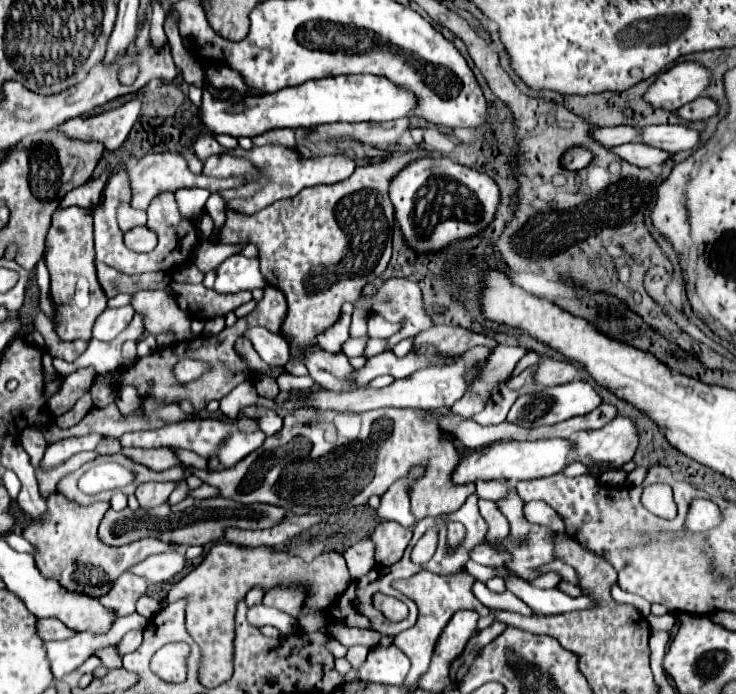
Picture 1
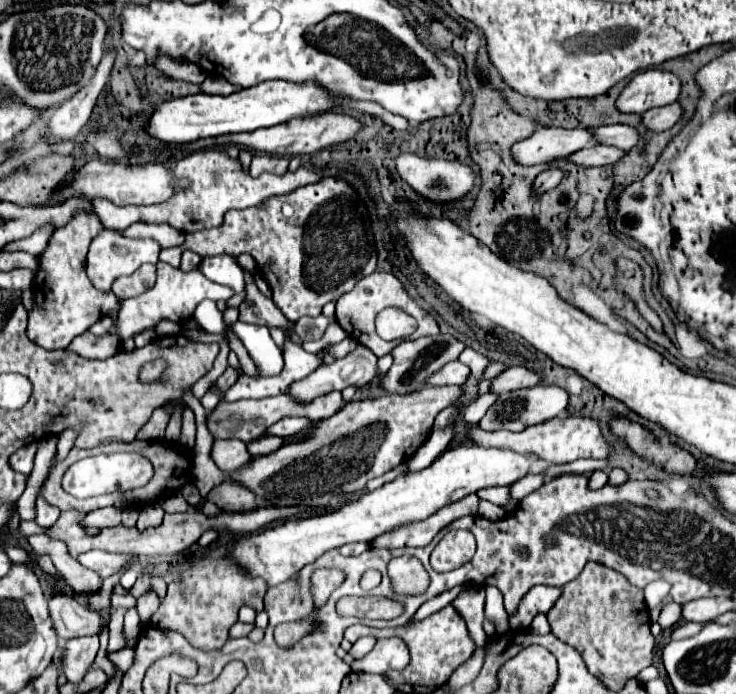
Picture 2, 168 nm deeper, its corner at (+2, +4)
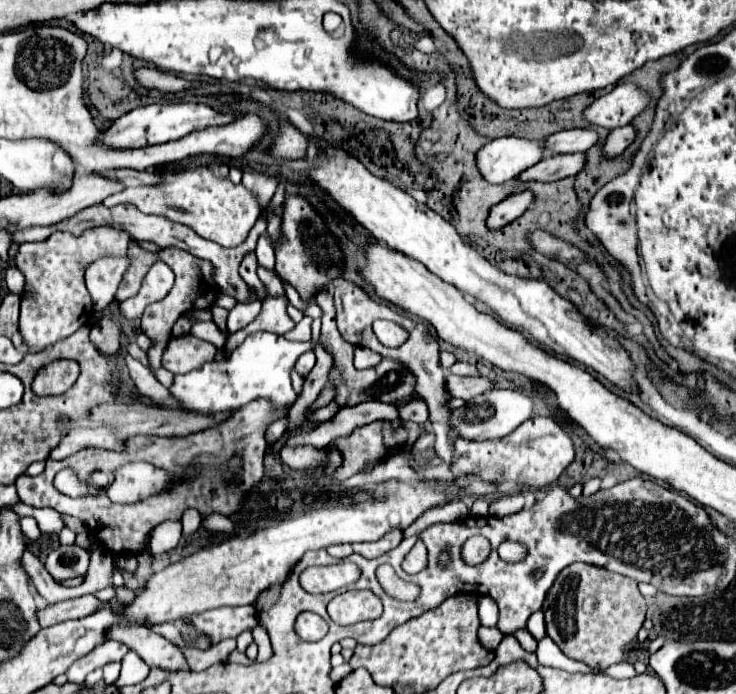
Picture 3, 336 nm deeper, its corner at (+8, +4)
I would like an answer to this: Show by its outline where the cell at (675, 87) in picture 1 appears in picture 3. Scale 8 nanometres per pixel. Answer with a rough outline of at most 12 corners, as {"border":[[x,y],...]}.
{"border":[[634,84],[596,98],[584,118],[600,128],[626,126],[648,104]]}

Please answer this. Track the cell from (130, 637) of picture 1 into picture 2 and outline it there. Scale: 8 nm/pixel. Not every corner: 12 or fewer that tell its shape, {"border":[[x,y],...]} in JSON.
{"border":[[146,592],[136,600],[142,624],[158,610],[160,600],[154,592]]}

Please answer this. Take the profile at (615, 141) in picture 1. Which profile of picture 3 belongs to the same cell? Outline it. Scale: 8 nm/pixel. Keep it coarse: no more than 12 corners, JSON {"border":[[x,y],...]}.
{"border":[[496,138],[476,152],[490,184],[516,178],[542,158],[542,144]]}

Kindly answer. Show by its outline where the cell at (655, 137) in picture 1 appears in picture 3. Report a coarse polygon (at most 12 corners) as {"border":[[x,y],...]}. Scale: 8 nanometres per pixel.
{"border":[[562,130],[544,138],[548,156],[586,152],[598,134]]}

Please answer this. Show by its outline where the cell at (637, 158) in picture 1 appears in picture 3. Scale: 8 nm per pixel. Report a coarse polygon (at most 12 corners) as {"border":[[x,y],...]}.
{"border":[[584,154],[546,156],[518,182],[554,182],[576,176]]}

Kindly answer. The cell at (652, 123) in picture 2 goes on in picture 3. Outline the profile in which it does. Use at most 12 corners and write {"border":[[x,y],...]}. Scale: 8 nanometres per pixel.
{"border":[[630,124],[614,128],[602,146],[604,158],[616,158],[634,140]]}

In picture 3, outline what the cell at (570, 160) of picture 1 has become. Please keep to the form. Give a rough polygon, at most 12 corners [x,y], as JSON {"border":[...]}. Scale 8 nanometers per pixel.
{"border":[[528,190],[508,196],[488,214],[488,228],[514,222],[532,204]]}

